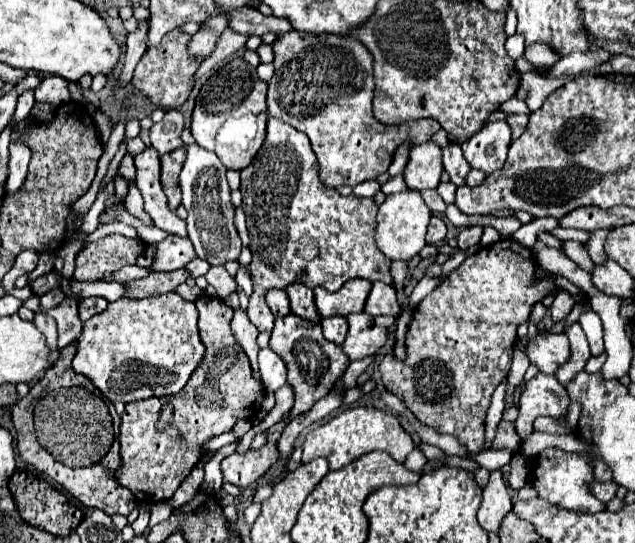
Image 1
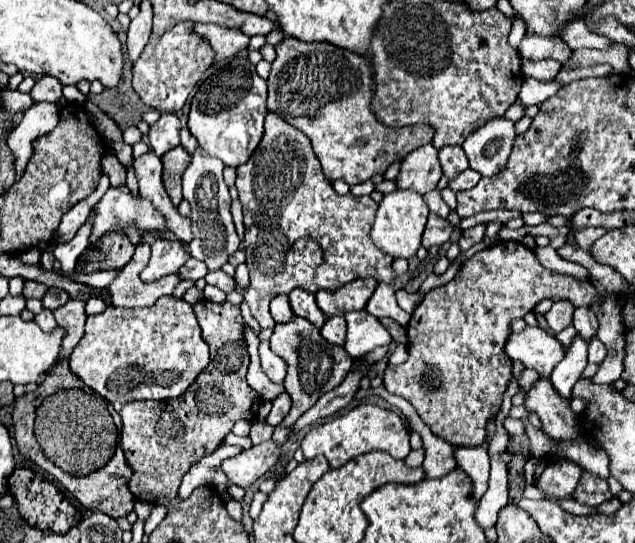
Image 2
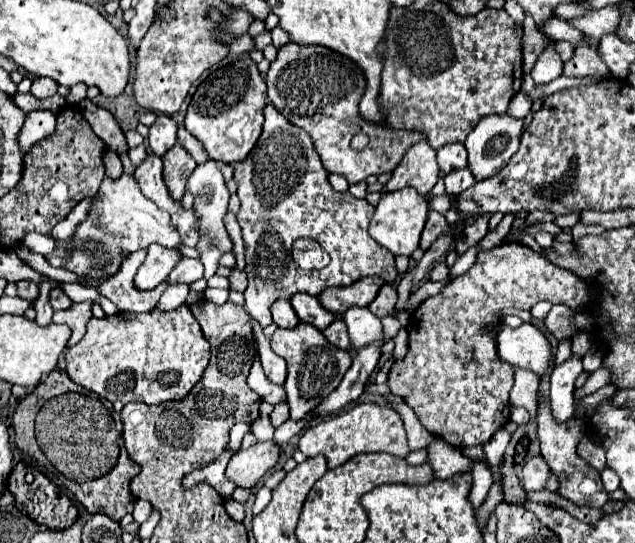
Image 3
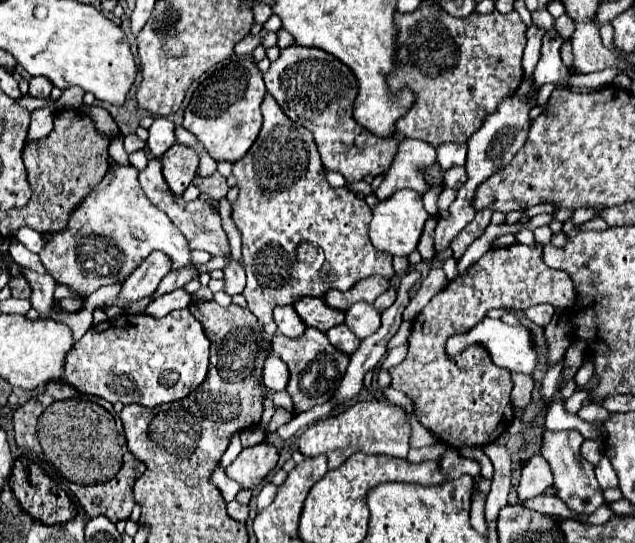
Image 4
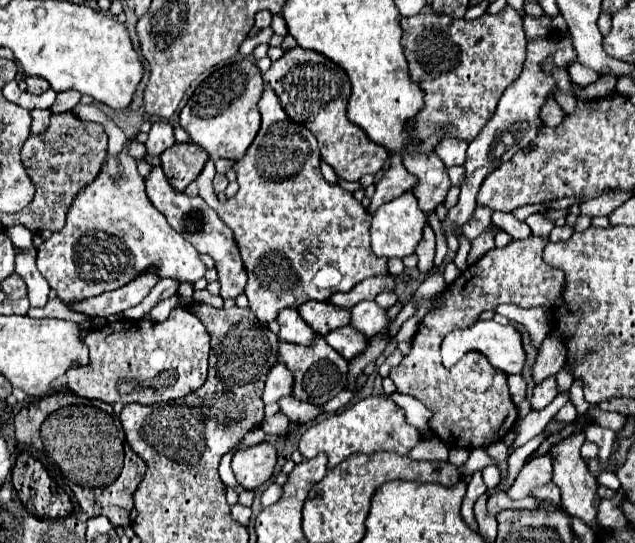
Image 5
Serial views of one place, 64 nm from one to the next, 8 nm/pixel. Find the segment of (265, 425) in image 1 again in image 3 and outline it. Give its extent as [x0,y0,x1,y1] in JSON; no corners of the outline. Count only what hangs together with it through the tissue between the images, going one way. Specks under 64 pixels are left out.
[182,400,288,500]

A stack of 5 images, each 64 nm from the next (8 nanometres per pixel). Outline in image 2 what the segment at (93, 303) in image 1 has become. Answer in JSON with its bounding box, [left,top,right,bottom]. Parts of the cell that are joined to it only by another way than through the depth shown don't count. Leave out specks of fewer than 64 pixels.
[86,296,106,316]

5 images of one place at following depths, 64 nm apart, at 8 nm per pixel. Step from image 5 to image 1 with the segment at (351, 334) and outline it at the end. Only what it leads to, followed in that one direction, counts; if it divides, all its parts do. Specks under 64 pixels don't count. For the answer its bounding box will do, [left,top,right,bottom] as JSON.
[322,316,348,344]

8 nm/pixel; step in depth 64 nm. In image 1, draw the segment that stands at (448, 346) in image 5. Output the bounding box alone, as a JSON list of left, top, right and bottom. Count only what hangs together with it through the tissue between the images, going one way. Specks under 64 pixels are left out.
[526,334,570,374]

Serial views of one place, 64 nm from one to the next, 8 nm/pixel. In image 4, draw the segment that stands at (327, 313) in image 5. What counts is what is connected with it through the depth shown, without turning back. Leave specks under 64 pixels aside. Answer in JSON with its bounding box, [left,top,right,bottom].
[294,296,344,332]

